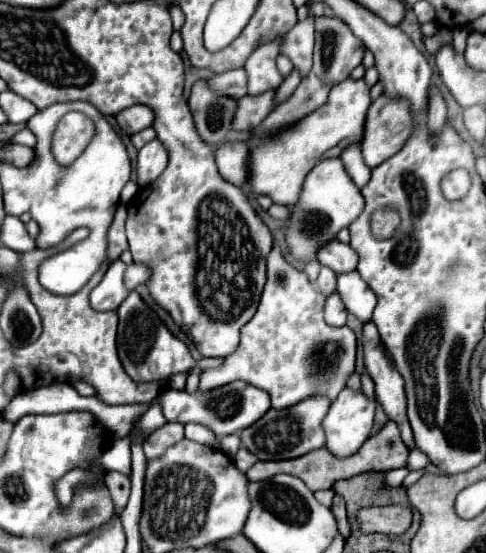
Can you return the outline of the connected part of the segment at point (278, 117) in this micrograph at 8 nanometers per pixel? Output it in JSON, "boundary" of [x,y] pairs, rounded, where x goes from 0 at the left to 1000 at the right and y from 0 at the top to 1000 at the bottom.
{"boundary":[[[656,29],[648,33],[648,98],[644,98],[644,123],[636,130],[636,137],[611,156],[611,163],[603,166],[603,174],[574,188],[525,235],[521,242],[533,242],[541,235],[570,235],[582,228],[595,228],[611,217],[619,217],[623,210],[640,206],[652,192],[673,184],[673,170],[681,163],[681,156],[689,148],[706,148],[710,141],[718,141],[722,127],[730,119],[743,116],[747,98],[751,98],[751,80],[726,65],[726,58],[718,54],[718,47],[710,47],[710,40],[702,40],[698,33],[677,33],[677,29]]]}

